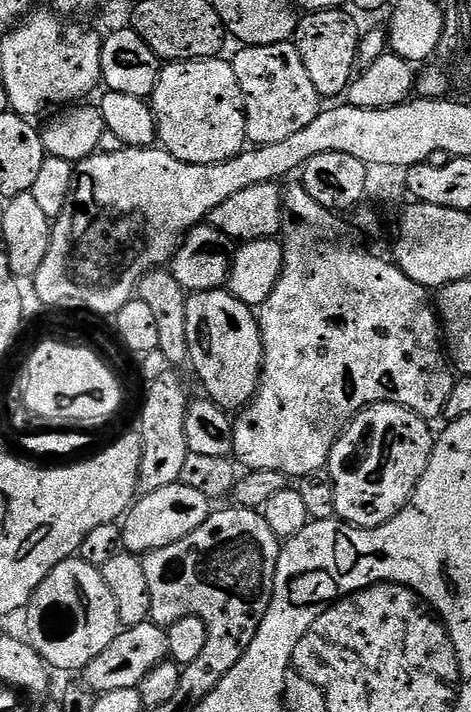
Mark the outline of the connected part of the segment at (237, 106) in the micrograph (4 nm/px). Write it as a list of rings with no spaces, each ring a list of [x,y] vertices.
[[[211,56],[205,60],[173,60],[165,63],[150,97],[156,115],[156,135],[164,151],[187,164],[221,164],[245,151],[246,114],[242,86],[234,74],[232,61]]]

